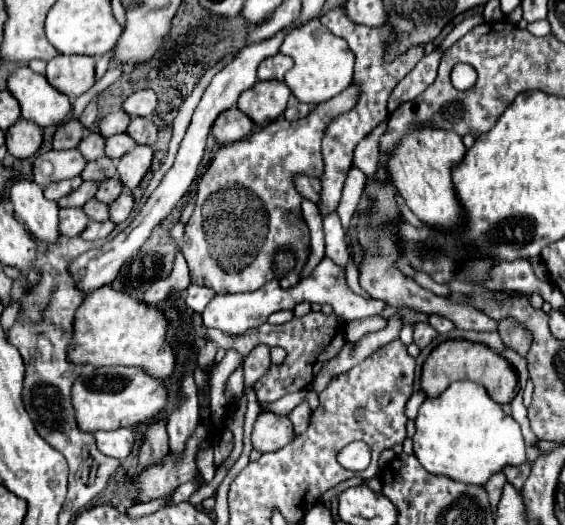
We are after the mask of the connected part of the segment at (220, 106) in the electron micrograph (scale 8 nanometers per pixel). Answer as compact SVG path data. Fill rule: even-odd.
M290 28L284 30L284 32L280 32L280 34L276 34L274 38L264 40L264 42L256 42L256 44L244 46L244 48L234 56L234 60L228 62L228 64L214 76L214 80L212 80L210 86L206 88L206 92L204 92L204 96L202 96L202 100L200 100L200 104L198 104L198 108L196 108L196 112L194 112L194 116L192 116L192 122L190 122L190 126L188 126L188 130L186 130L186 136L184 136L184 140L182 140L182 144L180 144L178 154L176 154L174 166L166 172L166 176L162 178L160 186L158 186L158 188L152 192L152 196L146 200L146 204L144 204L142 210L136 214L136 218L132 220L132 224L130 224L122 234L118 234L116 238L108 240L104 246L94 248L94 250L88 250L88 252L84 252L82 256L78 256L78 258L74 258L74 260L70 262L70 272L72 272L78 288L82 288L82 290L88 294L88 292L92 292L92 290L96 290L96 288L100 288L100 286L104 286L104 284L110 284L110 282L116 278L116 274L118 274L118 270L122 268L122 264L140 250L140 246L146 242L146 238L150 236L150 232L174 210L174 206L180 202L180 198L186 194L186 190L190 188L190 184L192 184L194 178L196 178L198 164L200 164L200 160L202 160L202 156L204 156L206 138L208 138L208 132L210 132L216 116L218 116L220 112L232 108L232 106L236 104L238 96L240 96L244 90L252 88L252 86L256 84L256 68L258 68L258 64L260 64L264 58L278 54L278 48L280 48L282 38L284 38L286 32L290 32Z

